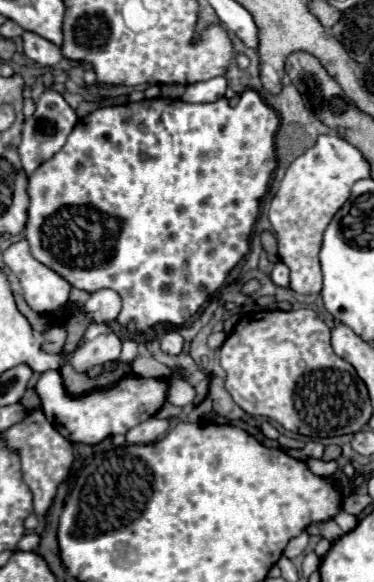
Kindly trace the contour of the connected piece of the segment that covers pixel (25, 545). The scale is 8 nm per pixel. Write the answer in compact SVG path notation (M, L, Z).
M26 533L20 543L18 543L18 551L36 551L38 549L38 543L40 543L40 535L38 533Z

